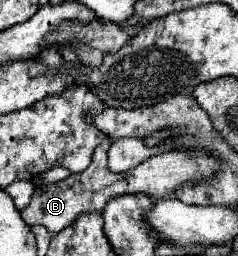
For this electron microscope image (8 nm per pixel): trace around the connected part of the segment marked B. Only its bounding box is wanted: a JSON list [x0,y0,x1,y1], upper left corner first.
[20,140,220,234]

